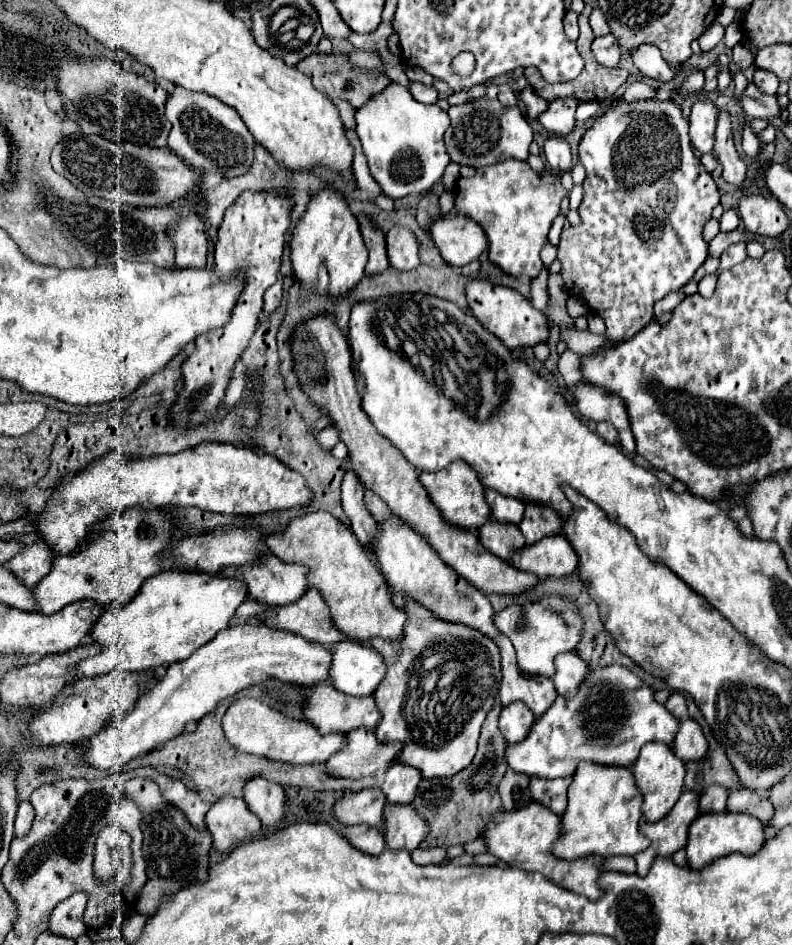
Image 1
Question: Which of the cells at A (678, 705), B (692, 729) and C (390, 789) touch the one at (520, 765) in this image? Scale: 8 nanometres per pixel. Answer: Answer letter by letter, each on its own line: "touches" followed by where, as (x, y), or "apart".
A: touches (671, 713)
B: touches (676, 733)
C: apart

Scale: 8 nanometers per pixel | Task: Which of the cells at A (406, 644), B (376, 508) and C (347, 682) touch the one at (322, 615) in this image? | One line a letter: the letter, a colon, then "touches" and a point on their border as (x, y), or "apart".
A: apart
B: apart
C: touches (338, 642)

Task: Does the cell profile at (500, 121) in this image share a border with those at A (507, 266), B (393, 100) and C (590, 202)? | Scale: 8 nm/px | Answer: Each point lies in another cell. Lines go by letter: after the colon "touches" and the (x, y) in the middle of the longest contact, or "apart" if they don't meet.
A: touches (502, 160)
B: touches (444, 134)
C: apart

